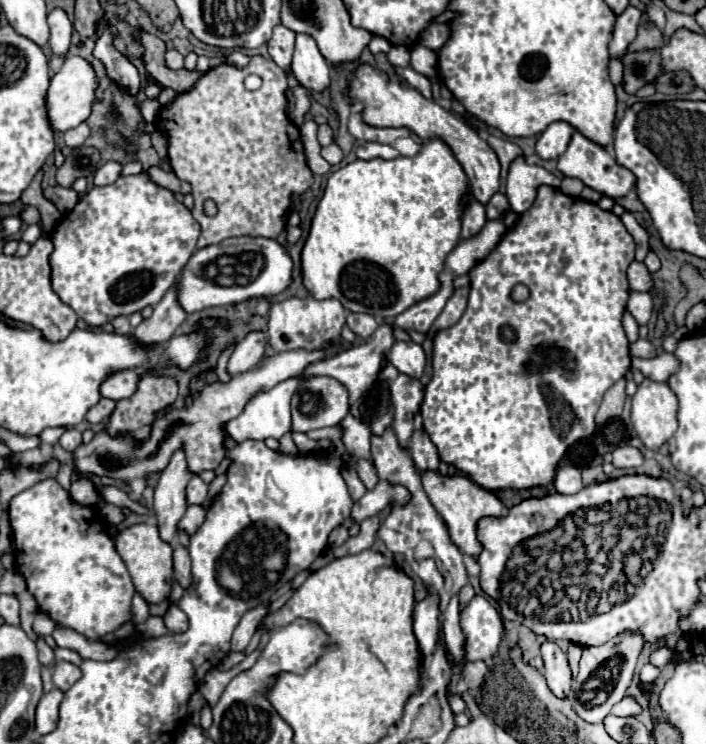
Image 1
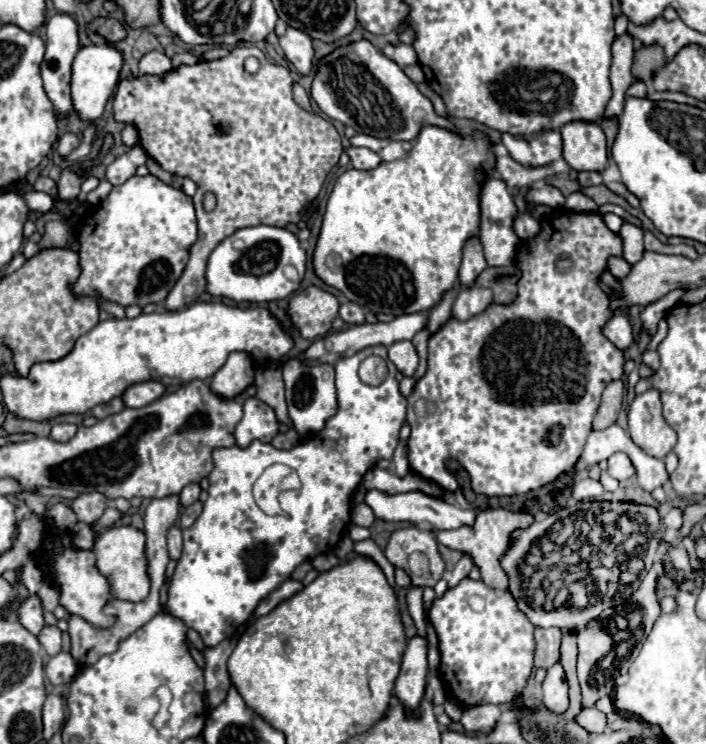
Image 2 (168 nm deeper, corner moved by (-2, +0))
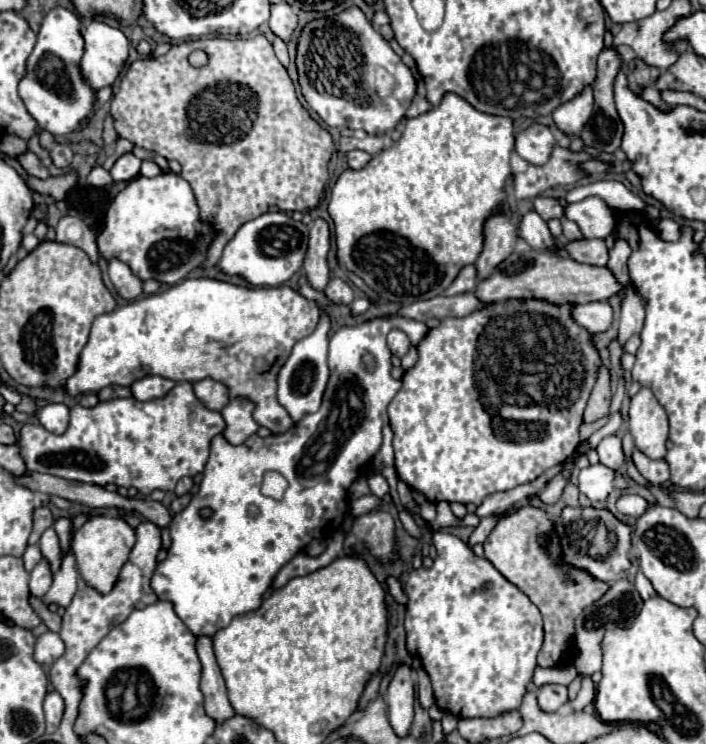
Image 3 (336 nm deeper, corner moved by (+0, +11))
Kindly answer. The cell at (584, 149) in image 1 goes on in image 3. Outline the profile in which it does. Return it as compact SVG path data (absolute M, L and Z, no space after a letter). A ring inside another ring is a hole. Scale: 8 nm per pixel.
M586 86L578 96L560 104L552 112L552 118L554 118L554 124L564 134L572 134L582 130L582 124L590 120L590 112L592 112L592 86Z

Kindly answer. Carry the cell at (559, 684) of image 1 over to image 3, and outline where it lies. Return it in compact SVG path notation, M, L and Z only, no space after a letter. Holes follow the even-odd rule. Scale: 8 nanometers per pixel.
M542 686L538 690L538 706L544 712L556 712L568 702L568 690L566 686Z

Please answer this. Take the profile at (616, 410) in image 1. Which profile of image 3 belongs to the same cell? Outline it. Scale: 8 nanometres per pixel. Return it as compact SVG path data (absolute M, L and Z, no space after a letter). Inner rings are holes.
M600 366L594 390L592 390L590 400L586 404L586 410L584 410L584 422L596 422L600 418L606 418L608 408L610 408L610 400L612 400L610 374L608 374L606 366Z

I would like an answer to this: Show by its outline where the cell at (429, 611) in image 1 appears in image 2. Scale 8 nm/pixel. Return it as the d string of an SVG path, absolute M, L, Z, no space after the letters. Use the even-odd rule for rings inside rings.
M414 635L408 641L404 651L404 661L400 675L396 679L394 693L402 699L408 711L416 709L424 697L426 681L428 681L428 639Z

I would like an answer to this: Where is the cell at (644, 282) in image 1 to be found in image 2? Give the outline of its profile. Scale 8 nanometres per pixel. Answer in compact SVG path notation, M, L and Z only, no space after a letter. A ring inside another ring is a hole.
M612 257L612 259L608 259L608 269L610 269L610 273L612 273L614 277L624 279L624 277L630 275L632 265L630 265L628 261L624 261L622 257Z

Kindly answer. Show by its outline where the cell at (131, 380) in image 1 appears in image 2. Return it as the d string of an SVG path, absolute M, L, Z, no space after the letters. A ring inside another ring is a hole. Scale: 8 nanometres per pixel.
M142 381L130 385L122 393L122 401L126 407L144 407L152 401L156 401L164 393L164 385L158 381Z

